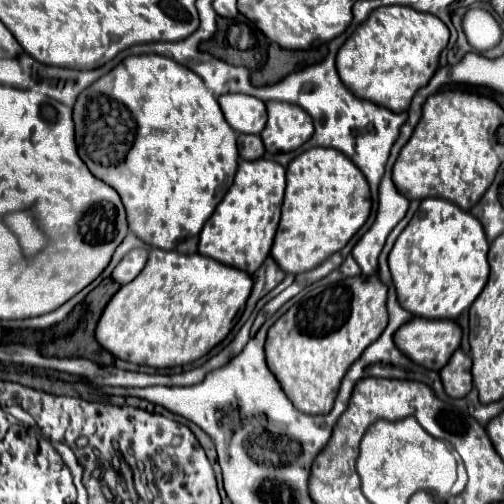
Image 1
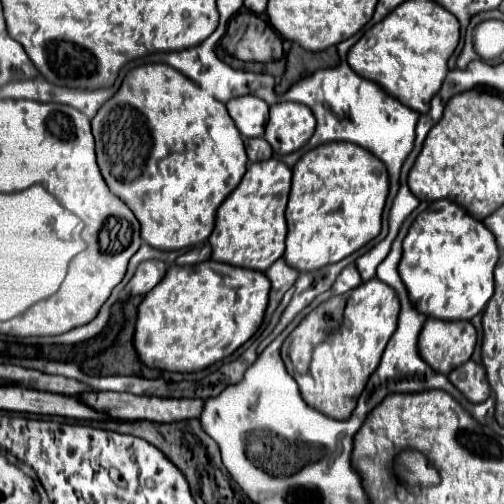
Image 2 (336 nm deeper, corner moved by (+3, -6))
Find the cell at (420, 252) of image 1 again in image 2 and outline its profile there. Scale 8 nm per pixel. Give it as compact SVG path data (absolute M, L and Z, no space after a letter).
M437 200L421 212L403 240L401 278L421 314L439 320L471 320L493 296L493 268L499 248L489 228L451 200Z

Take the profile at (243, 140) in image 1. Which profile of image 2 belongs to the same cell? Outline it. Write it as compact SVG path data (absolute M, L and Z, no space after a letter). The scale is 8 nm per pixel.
M245 138L245 146L247 146L249 162L259 162L259 160L271 158L271 146L265 138Z

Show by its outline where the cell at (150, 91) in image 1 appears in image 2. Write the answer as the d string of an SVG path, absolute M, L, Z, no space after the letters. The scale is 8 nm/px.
M145 64L145 66L133 68L125 76L125 80L123 80L121 88L117 90L117 94L103 104L103 108L91 120L91 126L93 126L95 144L97 144L97 162L99 162L101 174L105 178L107 186L111 188L111 192L115 196L119 196L131 208L131 212L135 214L135 218L141 224L141 238L149 246L159 248L159 250L181 250L181 248L189 248L189 246L201 244L201 242L205 242L209 238L209 234L213 232L213 226L215 226L217 208L237 188L237 184L241 182L241 178L243 178L243 174L247 170L247 154L245 154L243 138L241 138L241 134L239 134L235 122L231 120L231 116L229 116L229 112L227 112L223 102L215 100L213 96L207 96L195 82L191 82L187 76L183 76L179 70L171 68L169 64Z

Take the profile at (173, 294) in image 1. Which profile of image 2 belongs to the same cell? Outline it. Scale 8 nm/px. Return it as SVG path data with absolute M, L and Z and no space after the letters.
M205 260L195 266L173 264L169 274L165 274L161 280L161 286L155 286L155 290L149 292L139 306L135 350L141 362L149 368L167 372L197 372L215 362L221 362L259 330L269 304L269 290L271 282L265 272L259 270L221 264L215 260Z

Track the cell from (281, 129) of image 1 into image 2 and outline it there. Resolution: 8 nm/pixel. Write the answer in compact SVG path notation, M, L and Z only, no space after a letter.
M279 102L269 110L265 140L275 154L291 154L299 150L315 132L315 116L303 104Z

